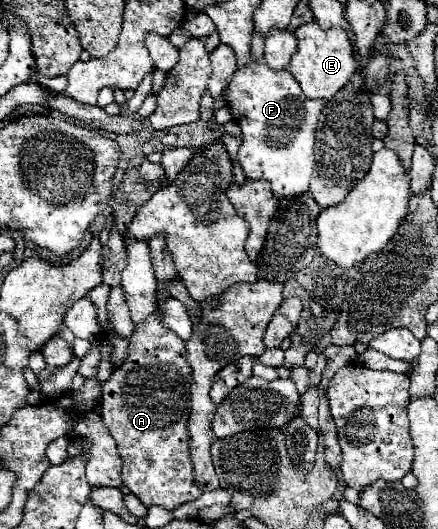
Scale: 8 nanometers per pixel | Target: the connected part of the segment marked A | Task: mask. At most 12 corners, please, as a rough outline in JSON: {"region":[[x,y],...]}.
{"region":[[156,313],[102,385],[124,485],[172,511],[204,493],[192,369]]}

